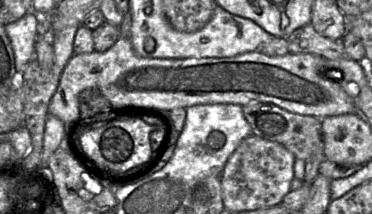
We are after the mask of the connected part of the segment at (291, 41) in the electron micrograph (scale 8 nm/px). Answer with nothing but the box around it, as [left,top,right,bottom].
[288,24,345,59]

